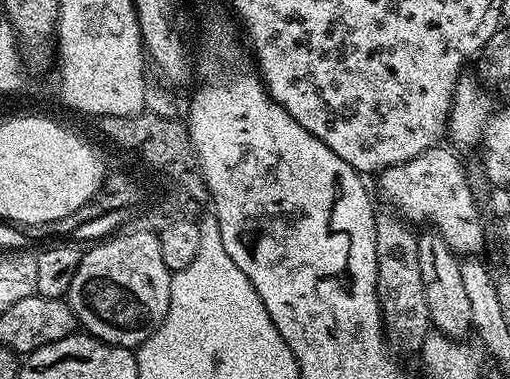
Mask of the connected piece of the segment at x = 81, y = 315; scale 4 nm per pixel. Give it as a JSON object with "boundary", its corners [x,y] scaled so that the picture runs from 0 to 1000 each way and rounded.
{"boundary":[[[276,609],[251,623],[225,615],[163,662],[163,686],[151,699],[151,720],[143,720],[143,752],[135,752],[127,786],[143,815],[149,855],[169,881],[202,905],[265,921],[314,863],[331,826],[337,723],[316,678],[306,612]]]}

